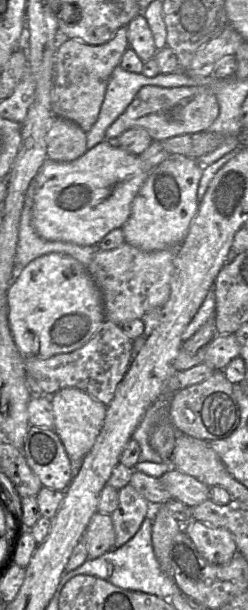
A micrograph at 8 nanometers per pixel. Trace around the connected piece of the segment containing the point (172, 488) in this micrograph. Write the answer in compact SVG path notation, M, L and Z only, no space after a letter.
M176 469L167 471L159 478L172 499L194 507L210 499L210 487L196 478Z

